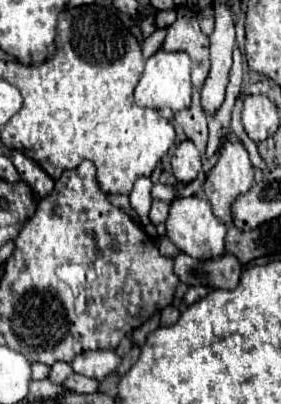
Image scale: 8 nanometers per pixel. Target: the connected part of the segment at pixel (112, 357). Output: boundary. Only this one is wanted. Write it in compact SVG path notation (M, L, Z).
M113 350L85 352L71 362L73 372L85 374L87 378L97 378L97 380L103 380L105 376L109 376L117 368L117 364L119 364L119 358Z

